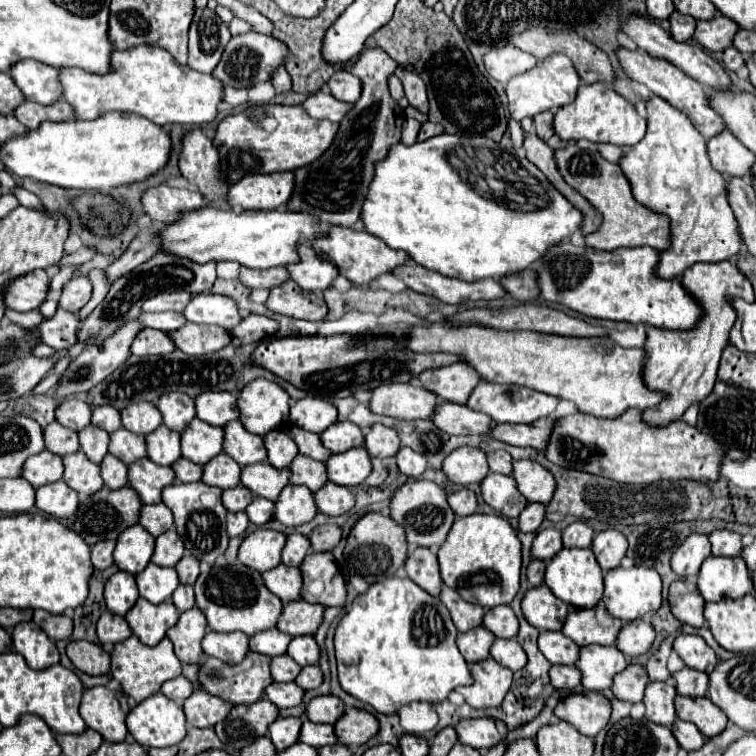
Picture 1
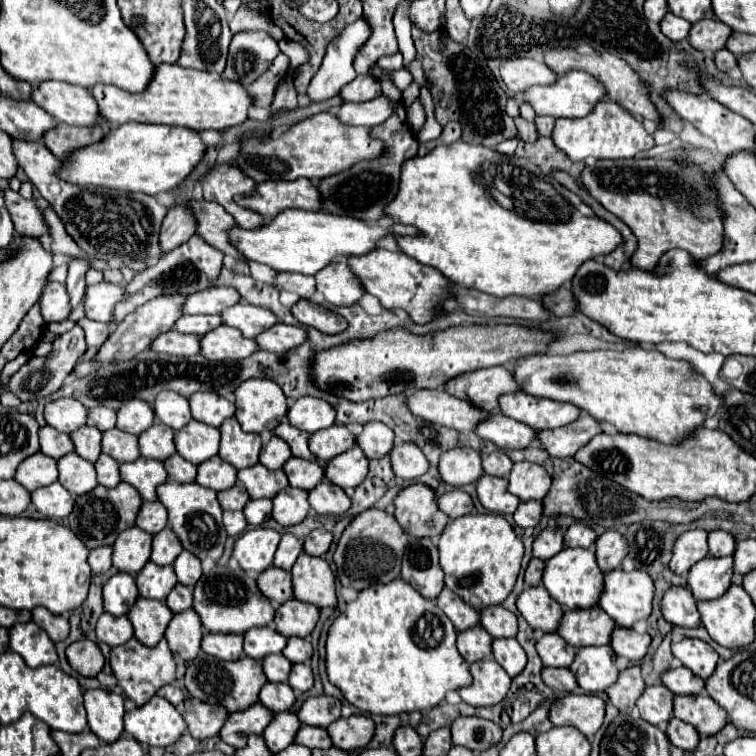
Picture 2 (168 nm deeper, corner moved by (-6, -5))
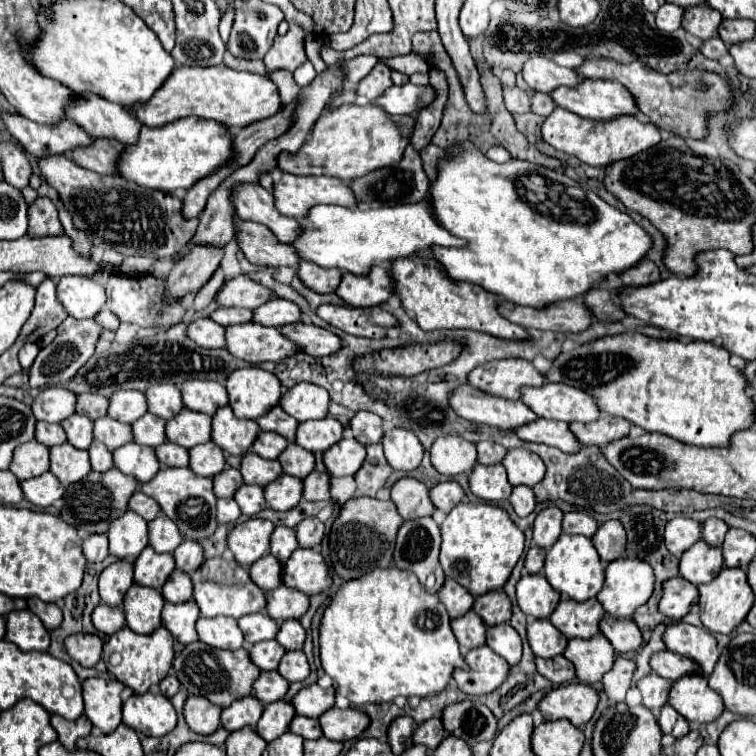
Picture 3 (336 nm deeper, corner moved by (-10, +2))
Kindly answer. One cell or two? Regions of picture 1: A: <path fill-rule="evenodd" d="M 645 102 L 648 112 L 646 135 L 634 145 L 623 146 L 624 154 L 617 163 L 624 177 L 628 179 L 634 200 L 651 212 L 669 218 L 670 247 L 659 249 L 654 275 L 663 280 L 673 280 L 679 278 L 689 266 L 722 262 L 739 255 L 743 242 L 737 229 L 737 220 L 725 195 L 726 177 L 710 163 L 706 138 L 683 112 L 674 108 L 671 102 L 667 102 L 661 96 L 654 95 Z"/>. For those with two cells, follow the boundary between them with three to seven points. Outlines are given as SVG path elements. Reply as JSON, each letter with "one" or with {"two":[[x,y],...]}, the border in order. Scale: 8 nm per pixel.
{"A":"one"}

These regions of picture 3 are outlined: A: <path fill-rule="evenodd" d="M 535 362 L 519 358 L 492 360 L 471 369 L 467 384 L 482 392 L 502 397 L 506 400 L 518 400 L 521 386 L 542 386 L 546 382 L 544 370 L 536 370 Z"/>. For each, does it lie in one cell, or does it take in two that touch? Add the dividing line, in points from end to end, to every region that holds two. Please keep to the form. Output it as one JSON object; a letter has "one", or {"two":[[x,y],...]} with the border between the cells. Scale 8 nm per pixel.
{"A":"one"}

